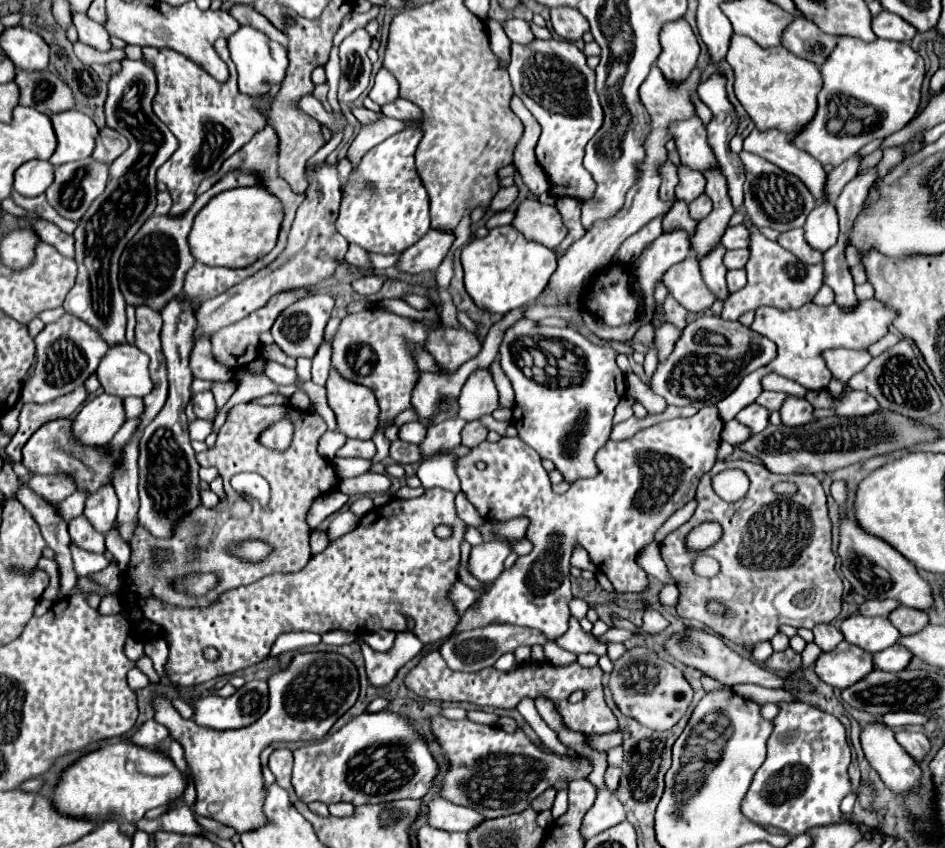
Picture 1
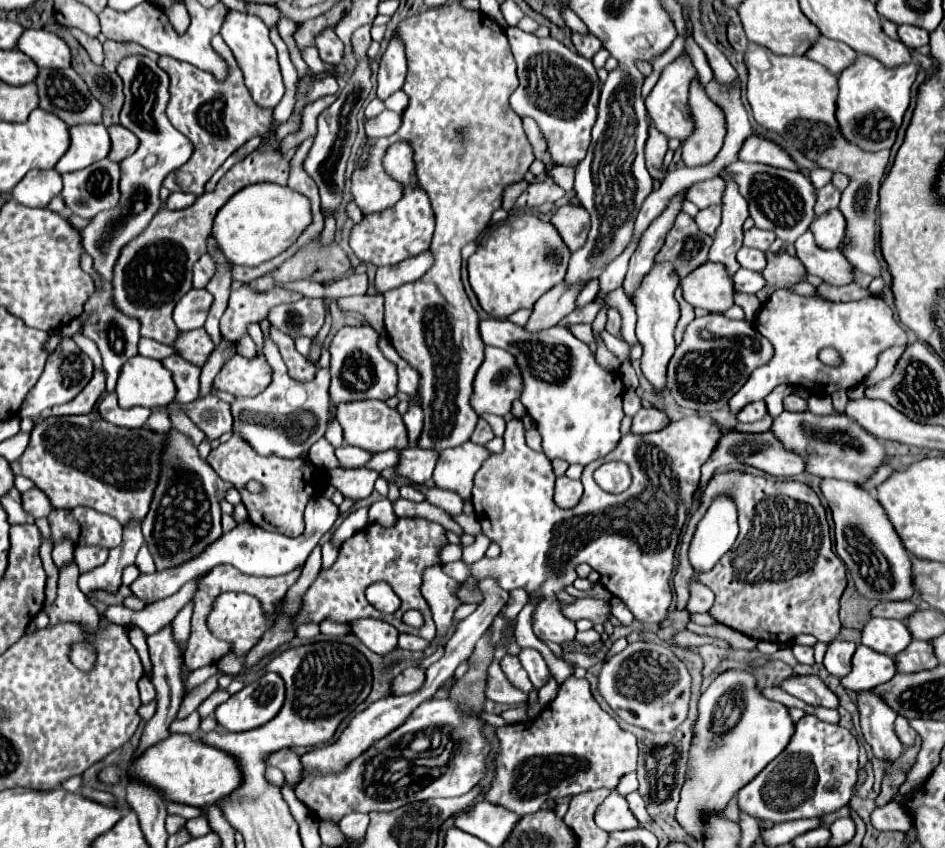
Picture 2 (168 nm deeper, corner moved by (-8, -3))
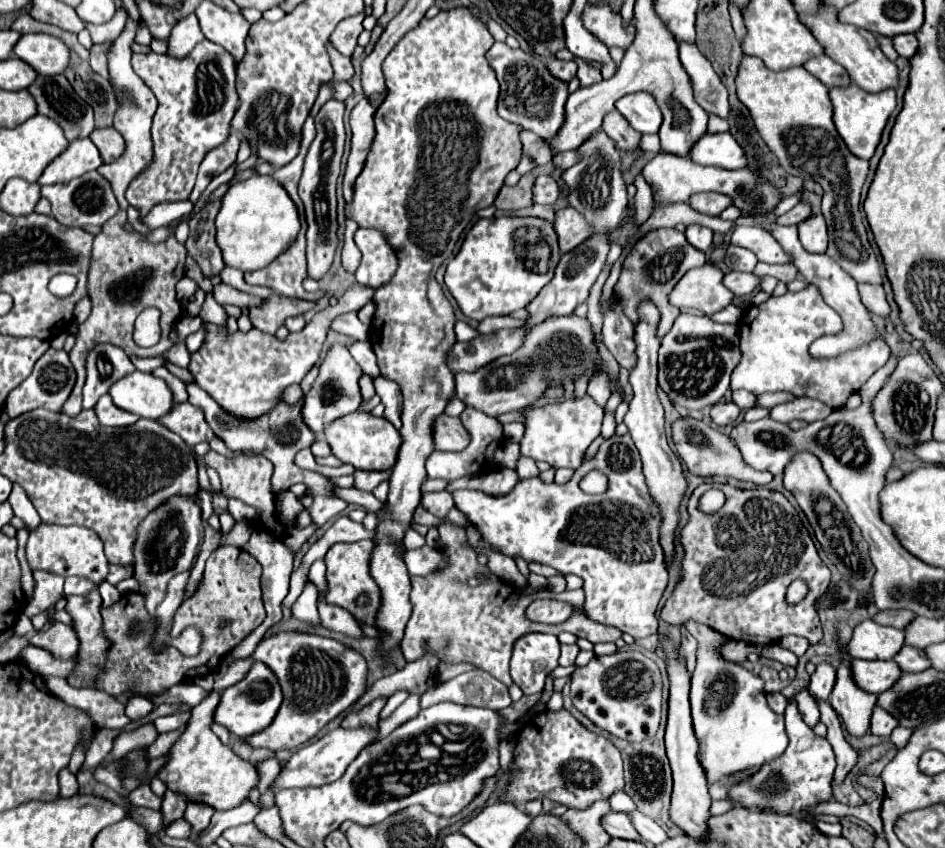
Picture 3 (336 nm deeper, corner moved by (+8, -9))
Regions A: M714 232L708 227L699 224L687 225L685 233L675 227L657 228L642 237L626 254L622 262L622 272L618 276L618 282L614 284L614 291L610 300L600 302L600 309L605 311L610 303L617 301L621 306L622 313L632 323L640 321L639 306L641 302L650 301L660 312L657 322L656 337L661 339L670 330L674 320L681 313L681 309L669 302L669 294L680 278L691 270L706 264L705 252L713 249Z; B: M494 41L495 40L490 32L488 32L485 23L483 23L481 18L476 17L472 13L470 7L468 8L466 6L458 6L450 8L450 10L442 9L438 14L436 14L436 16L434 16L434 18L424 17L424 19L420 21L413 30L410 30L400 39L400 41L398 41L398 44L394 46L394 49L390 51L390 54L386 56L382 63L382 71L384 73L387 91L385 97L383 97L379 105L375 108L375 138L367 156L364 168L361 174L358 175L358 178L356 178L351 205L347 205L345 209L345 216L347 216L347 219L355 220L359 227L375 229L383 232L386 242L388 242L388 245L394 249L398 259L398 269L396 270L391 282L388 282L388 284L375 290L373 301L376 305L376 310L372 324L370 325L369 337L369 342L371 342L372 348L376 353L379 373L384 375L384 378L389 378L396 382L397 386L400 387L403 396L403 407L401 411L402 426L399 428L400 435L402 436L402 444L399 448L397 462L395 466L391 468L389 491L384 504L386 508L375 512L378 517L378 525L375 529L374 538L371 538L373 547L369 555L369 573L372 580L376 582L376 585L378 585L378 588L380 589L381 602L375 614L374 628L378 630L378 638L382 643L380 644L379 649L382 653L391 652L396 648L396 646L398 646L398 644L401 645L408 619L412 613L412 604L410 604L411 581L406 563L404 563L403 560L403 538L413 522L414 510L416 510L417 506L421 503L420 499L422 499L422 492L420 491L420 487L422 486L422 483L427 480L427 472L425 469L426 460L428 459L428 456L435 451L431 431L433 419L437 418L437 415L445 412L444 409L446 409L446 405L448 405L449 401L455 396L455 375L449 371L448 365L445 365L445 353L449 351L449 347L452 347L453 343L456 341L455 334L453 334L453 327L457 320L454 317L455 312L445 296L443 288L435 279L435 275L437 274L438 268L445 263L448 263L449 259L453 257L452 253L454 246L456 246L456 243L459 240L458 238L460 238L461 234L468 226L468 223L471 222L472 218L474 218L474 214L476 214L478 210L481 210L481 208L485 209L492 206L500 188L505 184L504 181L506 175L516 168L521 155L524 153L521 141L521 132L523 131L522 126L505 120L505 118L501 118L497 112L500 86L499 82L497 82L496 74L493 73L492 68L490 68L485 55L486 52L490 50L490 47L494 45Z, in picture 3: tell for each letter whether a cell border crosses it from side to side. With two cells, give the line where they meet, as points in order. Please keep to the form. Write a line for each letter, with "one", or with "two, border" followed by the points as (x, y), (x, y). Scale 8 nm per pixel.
A: two, border (685, 233), (685, 238), (704, 252)
B: one

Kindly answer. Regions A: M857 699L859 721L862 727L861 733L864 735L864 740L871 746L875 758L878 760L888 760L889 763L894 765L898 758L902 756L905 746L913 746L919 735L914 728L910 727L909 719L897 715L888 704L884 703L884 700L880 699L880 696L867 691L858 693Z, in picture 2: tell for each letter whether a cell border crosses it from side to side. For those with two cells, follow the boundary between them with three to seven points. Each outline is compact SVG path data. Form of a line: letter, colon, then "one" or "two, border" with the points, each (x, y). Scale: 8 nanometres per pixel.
A: two, border (897, 715), (894, 721), (894, 731), (904, 747)

